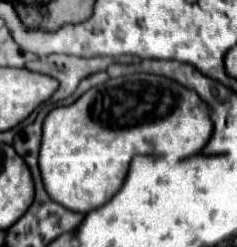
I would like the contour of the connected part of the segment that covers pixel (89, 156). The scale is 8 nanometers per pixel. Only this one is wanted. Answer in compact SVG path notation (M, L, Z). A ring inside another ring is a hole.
M154 74L112 78L90 88L74 104L48 112L38 156L44 190L64 208L86 214L118 192L126 166L136 154L190 158L208 142L210 130L206 104L192 90Z

